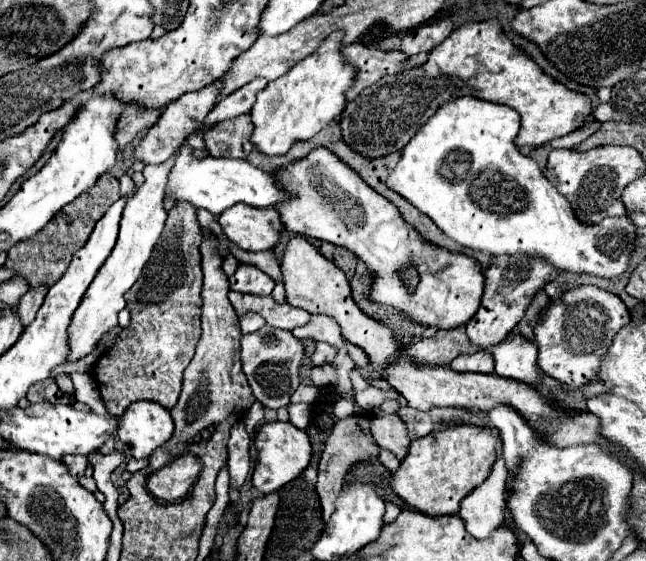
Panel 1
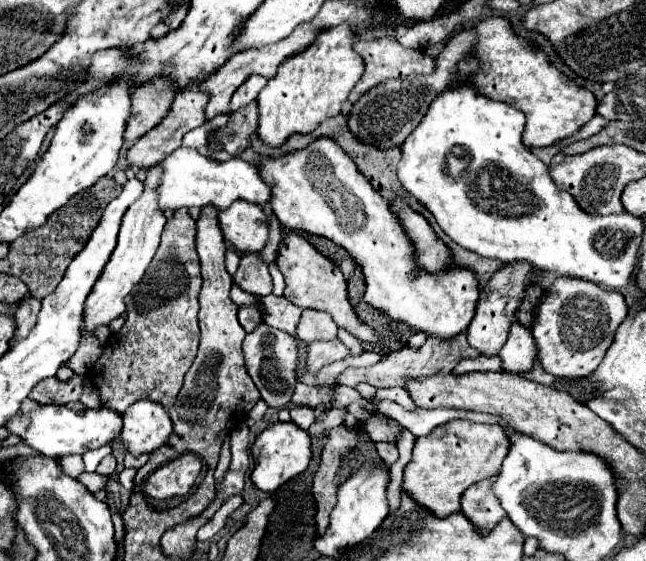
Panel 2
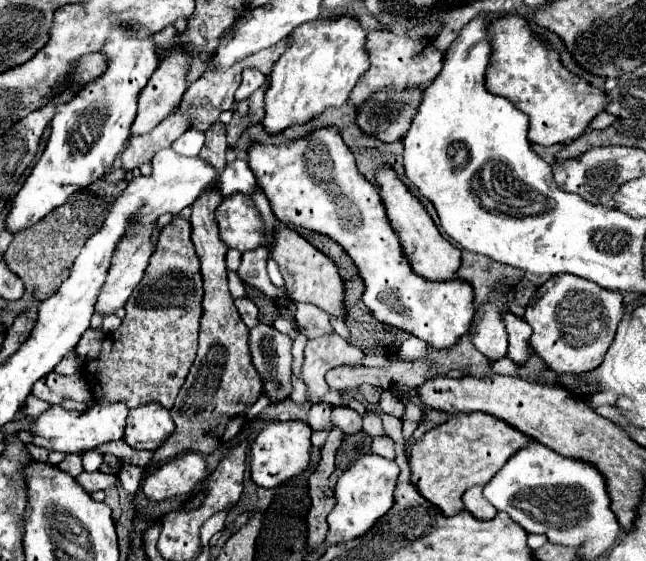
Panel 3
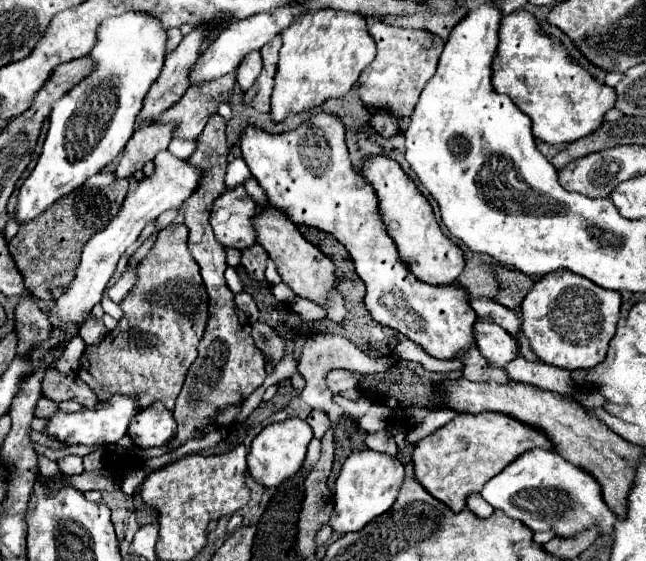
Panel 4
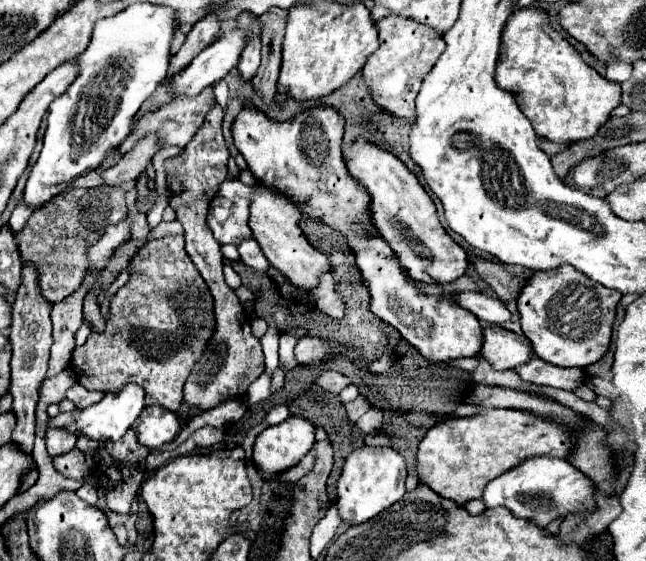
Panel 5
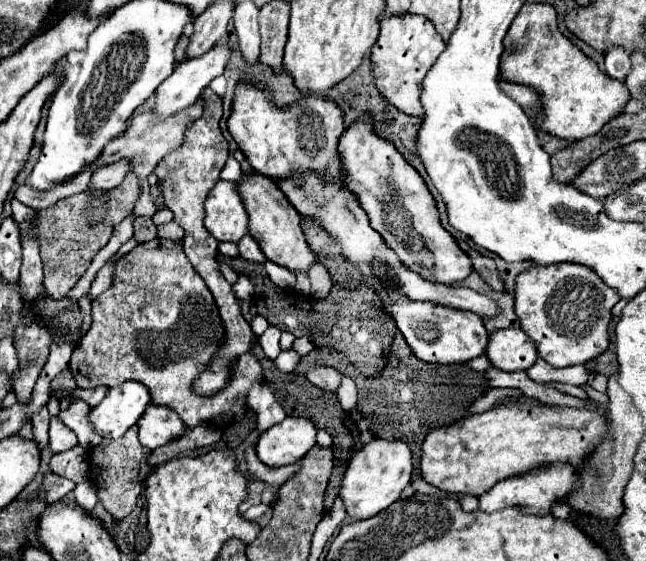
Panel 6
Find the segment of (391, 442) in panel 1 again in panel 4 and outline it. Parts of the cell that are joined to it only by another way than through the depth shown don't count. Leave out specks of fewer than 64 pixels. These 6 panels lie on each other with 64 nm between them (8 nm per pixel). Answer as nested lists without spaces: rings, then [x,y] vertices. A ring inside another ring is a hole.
[[[372,404],[372,408],[360,418],[358,426],[366,432],[378,432],[378,430],[384,430],[386,428],[386,418],[388,418],[390,410],[382,404]]]

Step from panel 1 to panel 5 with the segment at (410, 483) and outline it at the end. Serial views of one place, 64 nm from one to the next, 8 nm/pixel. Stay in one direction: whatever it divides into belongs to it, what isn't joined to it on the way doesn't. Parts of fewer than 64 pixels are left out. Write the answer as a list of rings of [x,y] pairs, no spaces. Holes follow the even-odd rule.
[[[482,408],[480,412],[464,418],[446,420],[430,428],[418,444],[418,478],[432,488],[438,496],[464,506],[472,498],[482,498],[482,492],[490,480],[518,466],[522,460],[538,454],[566,458],[572,448],[572,438],[566,428],[520,410]]]

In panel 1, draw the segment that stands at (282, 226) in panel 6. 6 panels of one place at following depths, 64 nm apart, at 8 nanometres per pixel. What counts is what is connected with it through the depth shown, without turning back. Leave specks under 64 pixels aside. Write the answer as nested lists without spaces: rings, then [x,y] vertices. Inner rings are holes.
[[[294,236],[286,250],[282,260],[282,274],[284,274],[284,286],[286,286],[286,300],[290,306],[302,308],[310,314],[324,314],[338,322],[342,336],[352,342],[354,346],[362,348],[364,354],[370,360],[370,366],[378,368],[382,372],[384,380],[396,388],[400,396],[406,398],[410,408],[416,410],[432,410],[432,408],[444,408],[444,406],[456,406],[466,410],[492,410],[498,404],[512,404],[518,408],[534,430],[538,430],[544,440],[552,446],[566,448],[574,444],[588,444],[588,442],[600,442],[602,436],[598,434],[600,422],[590,412],[564,412],[558,406],[554,406],[548,398],[540,396],[532,386],[520,384],[516,380],[504,380],[500,376],[492,374],[458,374],[450,370],[448,366],[432,366],[432,364],[420,364],[412,362],[402,352],[404,344],[396,342],[396,334],[386,326],[376,322],[374,318],[366,316],[356,302],[352,300],[348,278],[340,268],[336,268],[330,260],[326,260],[306,238]]]

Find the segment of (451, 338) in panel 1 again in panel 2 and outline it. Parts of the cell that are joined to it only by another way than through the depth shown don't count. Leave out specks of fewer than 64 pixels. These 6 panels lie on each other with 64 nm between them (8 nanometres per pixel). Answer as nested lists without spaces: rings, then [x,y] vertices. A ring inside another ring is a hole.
[[[466,332],[456,334],[452,340],[436,340],[436,338],[428,338],[420,348],[410,348],[404,346],[396,352],[386,354],[380,362],[368,366],[368,368],[346,368],[340,376],[338,382],[344,386],[356,386],[358,382],[368,382],[374,388],[390,388],[390,386],[404,386],[404,382],[408,378],[424,378],[424,376],[432,376],[434,372],[442,372],[448,374],[460,360],[464,358],[476,358],[478,352],[466,342]]]

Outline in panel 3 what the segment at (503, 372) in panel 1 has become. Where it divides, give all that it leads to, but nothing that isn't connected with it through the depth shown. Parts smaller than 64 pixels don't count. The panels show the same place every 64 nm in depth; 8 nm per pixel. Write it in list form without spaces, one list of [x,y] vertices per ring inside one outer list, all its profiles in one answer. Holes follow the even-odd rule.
[[[504,314],[506,320],[506,330],[508,330],[508,358],[518,364],[524,366],[528,356],[530,356],[530,328],[526,324],[526,320],[516,318],[514,314]]]

